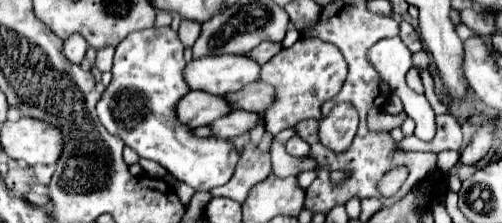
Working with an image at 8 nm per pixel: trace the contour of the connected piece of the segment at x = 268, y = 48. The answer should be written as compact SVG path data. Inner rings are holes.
M262 42L262 44L258 44L248 56L252 58L252 60L256 60L258 64L266 64L274 54L278 54L278 50L282 48L282 44L274 44L274 42Z

